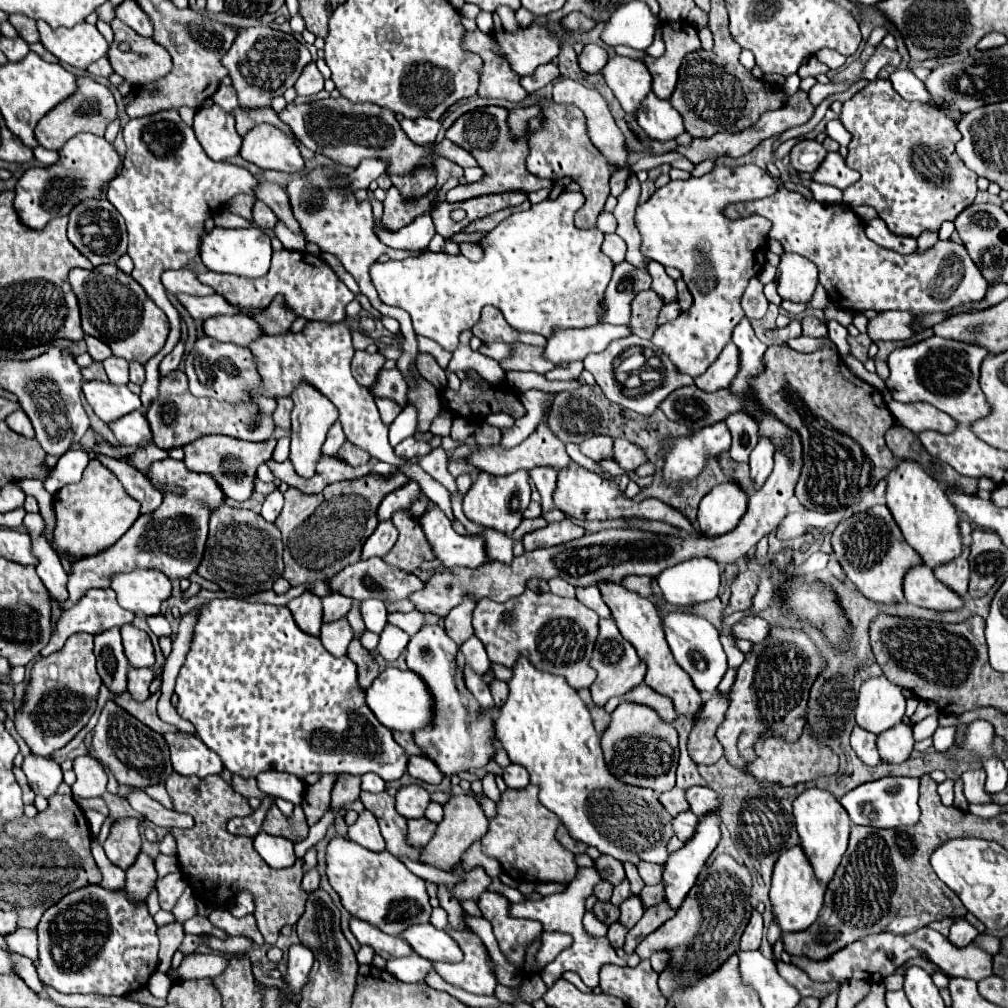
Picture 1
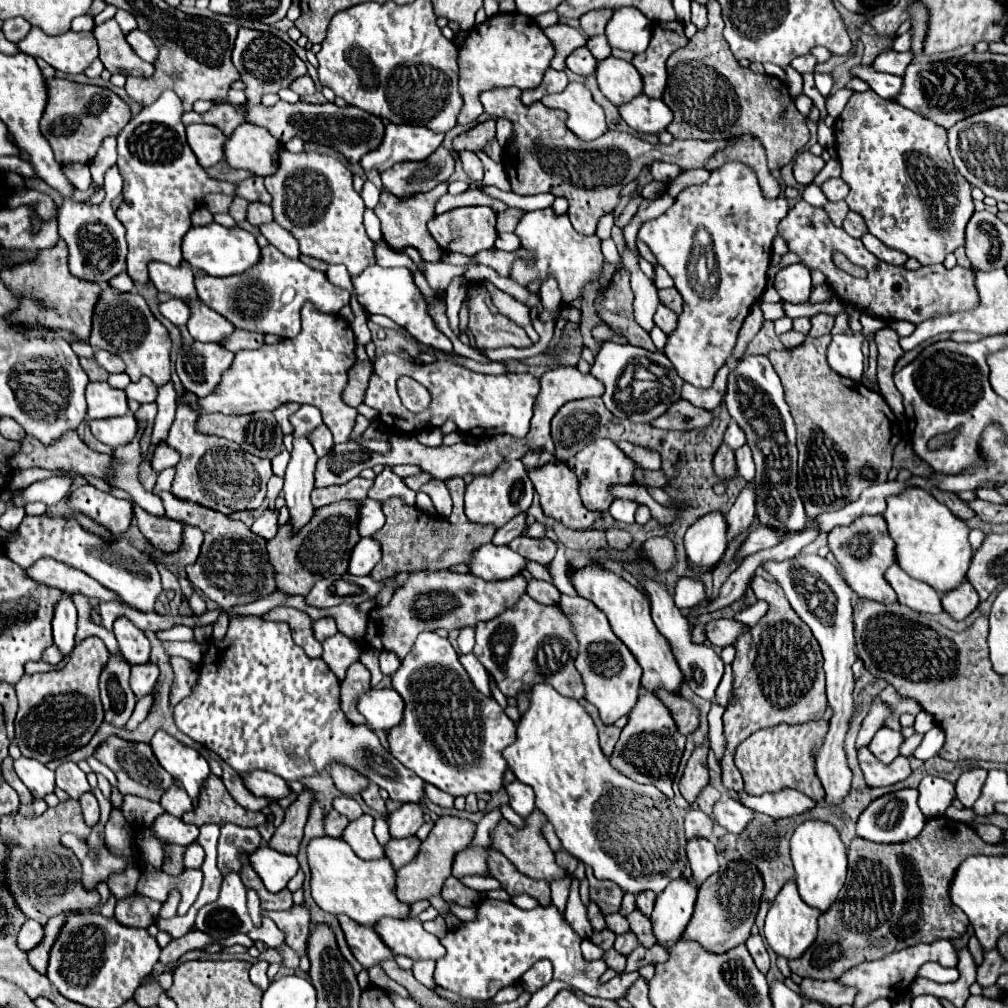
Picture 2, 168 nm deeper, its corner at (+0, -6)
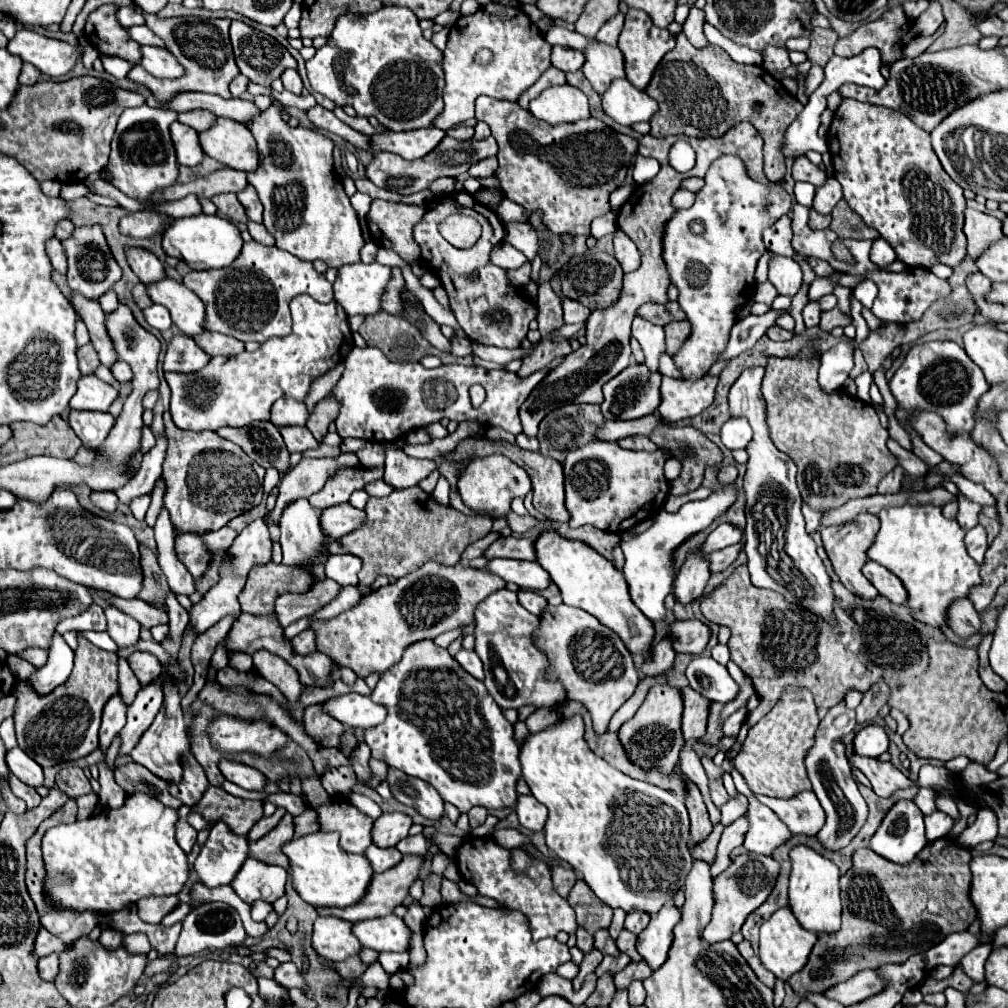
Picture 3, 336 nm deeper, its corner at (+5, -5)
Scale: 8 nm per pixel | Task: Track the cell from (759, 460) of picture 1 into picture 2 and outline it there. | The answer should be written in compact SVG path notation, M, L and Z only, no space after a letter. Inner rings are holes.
M749 481L749 483L741 489L741 493L739 493L739 497L737 497L737 501L735 501L735 505L733 505L733 507L729 509L729 513L727 513L729 537L733 539L733 537L737 537L739 533L743 533L743 531L753 523L753 517L755 517L755 483Z

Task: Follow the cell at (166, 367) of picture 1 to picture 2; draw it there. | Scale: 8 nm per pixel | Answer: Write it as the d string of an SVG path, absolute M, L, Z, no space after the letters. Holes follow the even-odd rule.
M169 381L169 383L165 383L165 385L161 385L161 387L159 387L157 405L159 405L159 413L157 413L155 427L153 427L153 441L151 441L151 449L149 449L149 453L145 455L147 459L151 459L151 451L153 451L153 447L155 447L159 441L163 441L163 439L167 437L169 427L171 427L171 423L173 423L173 419L175 419L175 409L177 409L177 393L175 393L175 387L173 387L173 381Z

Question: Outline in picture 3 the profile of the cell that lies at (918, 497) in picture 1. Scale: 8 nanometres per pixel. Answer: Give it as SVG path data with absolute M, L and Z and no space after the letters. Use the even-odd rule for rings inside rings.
M896 506L878 514L882 526L874 538L868 558L896 574L908 592L906 608L916 620L942 628L948 624L948 608L954 600L970 596L970 588L982 584L980 566L968 556L964 530L956 520L942 516L938 506Z

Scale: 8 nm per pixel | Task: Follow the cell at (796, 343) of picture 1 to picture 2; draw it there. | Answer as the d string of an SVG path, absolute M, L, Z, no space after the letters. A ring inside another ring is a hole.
M789 331L789 333L781 335L779 339L781 339L781 343L785 345L785 349L795 349L795 347L799 347L799 345L805 341L805 335L803 335L803 333L795 333L795 331Z

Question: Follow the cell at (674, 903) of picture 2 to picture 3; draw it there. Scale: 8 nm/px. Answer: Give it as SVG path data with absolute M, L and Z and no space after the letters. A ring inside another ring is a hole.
M662 908L658 912L658 916L652 916L648 928L644 932L640 932L636 948L638 954L642 956L642 960L646 960L646 964L650 964L652 970L660 968L666 958L668 958L668 950L672 944L672 930L674 926L680 922L680 910L678 908Z

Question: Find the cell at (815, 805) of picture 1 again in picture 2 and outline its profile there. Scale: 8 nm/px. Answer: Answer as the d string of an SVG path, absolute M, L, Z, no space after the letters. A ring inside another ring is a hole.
M803 821L791 837L791 859L795 865L795 881L801 899L819 911L827 911L837 899L847 875L847 849L839 837L839 831L827 821Z

